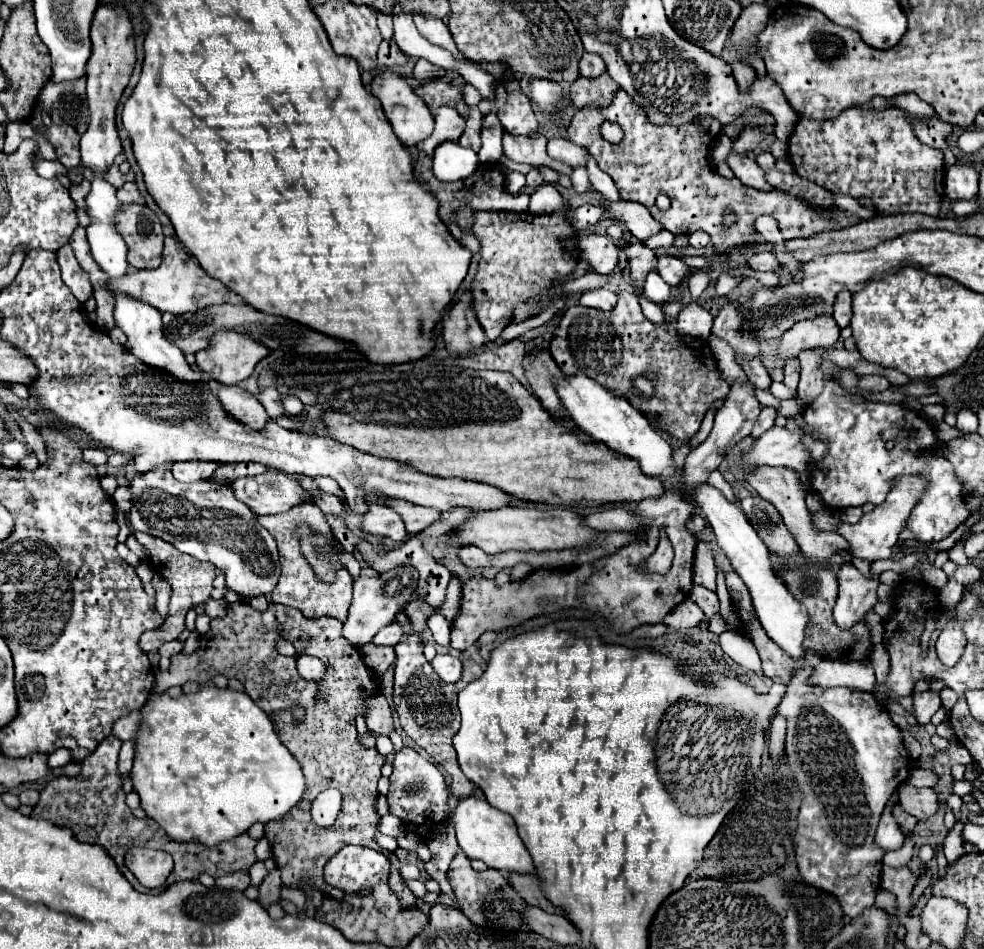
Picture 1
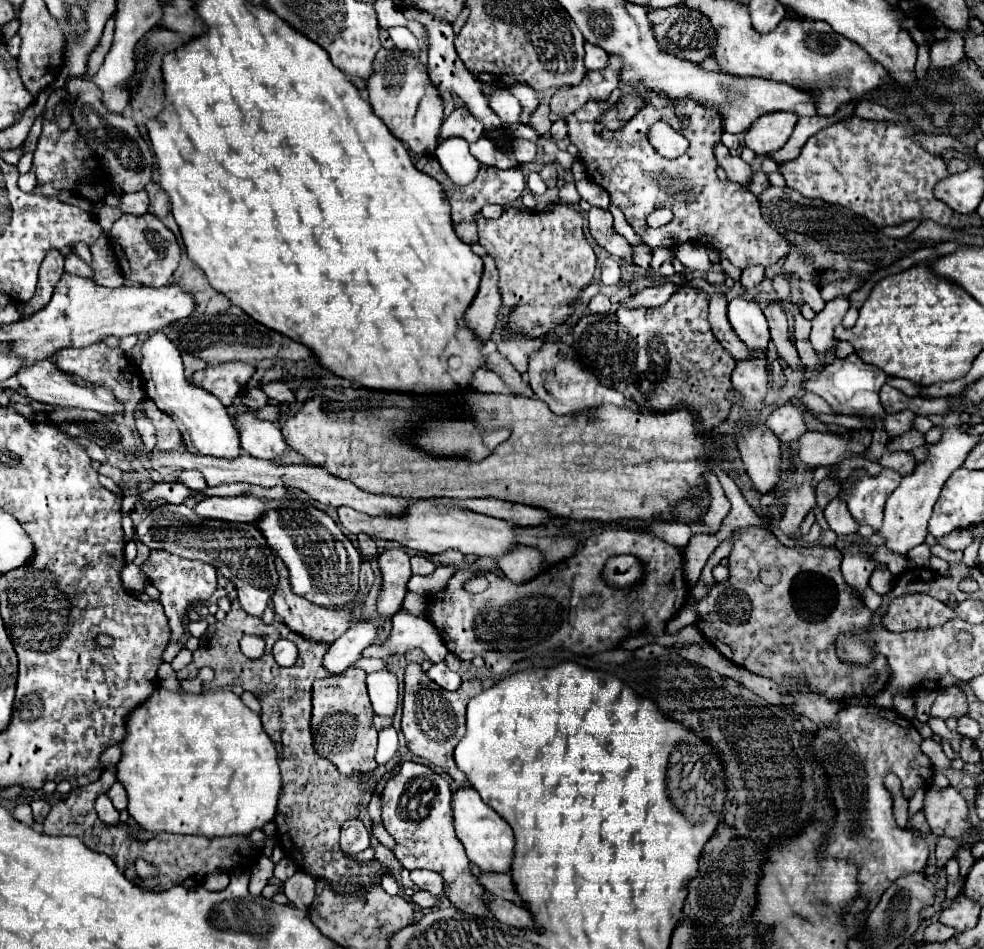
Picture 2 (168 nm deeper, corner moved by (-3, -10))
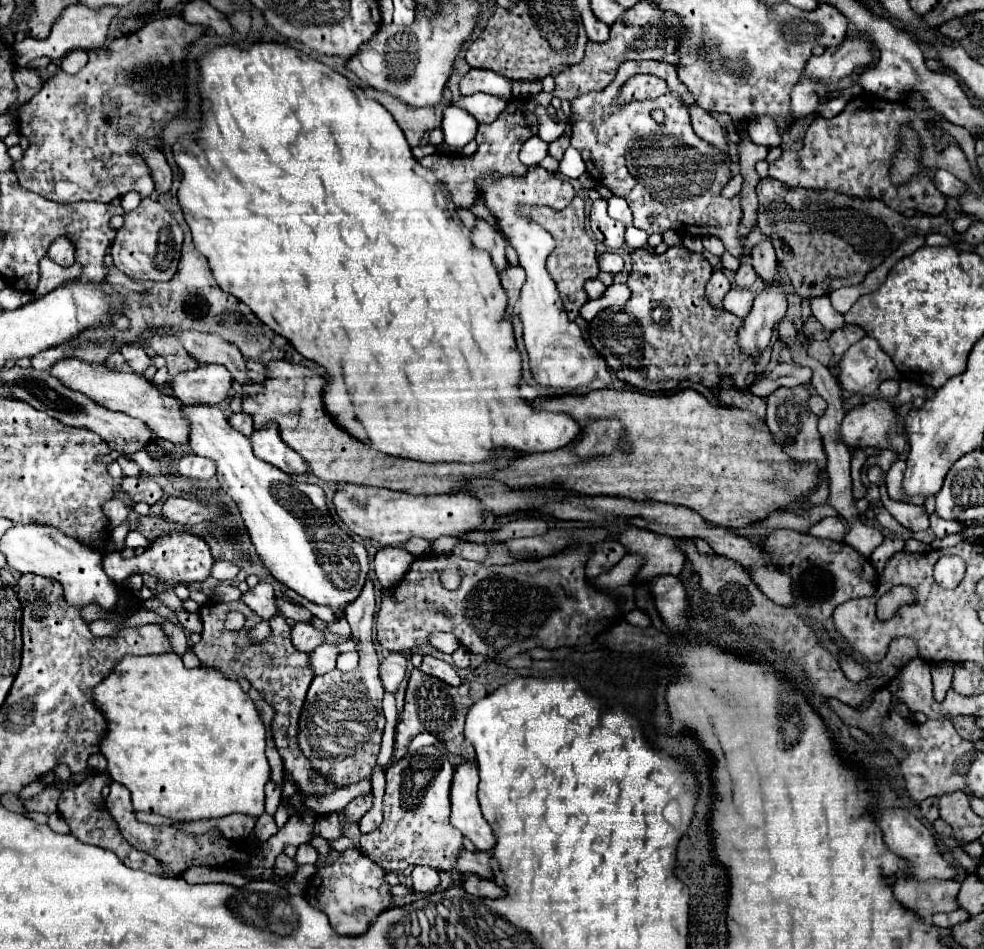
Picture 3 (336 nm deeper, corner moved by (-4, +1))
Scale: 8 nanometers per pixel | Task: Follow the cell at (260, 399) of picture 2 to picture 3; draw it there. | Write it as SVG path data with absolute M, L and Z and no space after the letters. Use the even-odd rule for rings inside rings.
M186 331L180 335L182 345L190 355L194 355L200 363L220 363L224 365L236 383L248 385L248 367L236 345L222 339L220 335L206 335L196 331Z

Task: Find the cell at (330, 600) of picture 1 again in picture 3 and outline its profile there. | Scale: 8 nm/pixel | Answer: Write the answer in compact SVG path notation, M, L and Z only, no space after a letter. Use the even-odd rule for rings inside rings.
M298 621L294 627L292 627L292 643L296 649L300 651L314 651L318 645L324 643L324 633L312 623L304 623L304 621Z

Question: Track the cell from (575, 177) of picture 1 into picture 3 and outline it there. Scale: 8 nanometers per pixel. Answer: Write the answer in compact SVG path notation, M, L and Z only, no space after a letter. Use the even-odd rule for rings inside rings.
M596 199L592 203L592 213L590 213L590 227L596 237L596 241L604 243L608 249L620 249L624 247L624 231L626 227L620 221L614 221L606 213L606 199Z

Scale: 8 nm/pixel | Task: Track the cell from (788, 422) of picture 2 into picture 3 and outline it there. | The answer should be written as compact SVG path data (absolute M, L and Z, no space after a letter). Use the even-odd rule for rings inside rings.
M810 395L810 399L806 401L806 407L808 407L816 417L820 417L820 415L824 415L824 411L826 411L826 401L824 401L820 395Z

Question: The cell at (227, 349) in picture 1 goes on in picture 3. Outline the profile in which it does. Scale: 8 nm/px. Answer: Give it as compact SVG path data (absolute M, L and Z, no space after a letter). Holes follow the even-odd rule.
M204 363L192 371L182 371L170 379L174 397L184 403L222 403L232 387L232 375L224 365Z

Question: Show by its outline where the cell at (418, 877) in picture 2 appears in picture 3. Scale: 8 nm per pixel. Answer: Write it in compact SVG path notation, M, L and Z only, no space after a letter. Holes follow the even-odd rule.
M416 865L414 869L412 869L412 889L414 891L418 891L418 893L432 893L432 891L436 891L436 887L438 887L438 883L440 883L440 879L438 879L438 871L436 869L430 869L428 865Z

